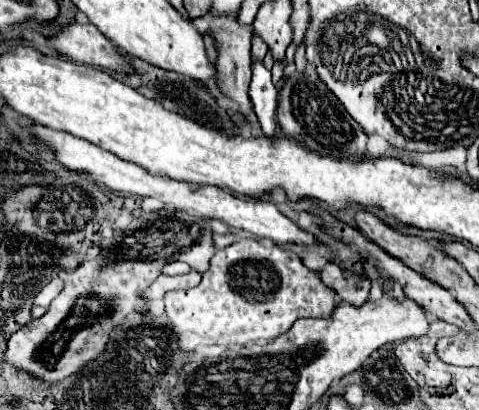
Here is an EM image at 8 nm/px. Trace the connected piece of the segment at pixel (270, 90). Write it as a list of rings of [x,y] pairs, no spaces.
[[[260,61],[252,63],[252,83],[250,83],[250,99],[254,105],[254,113],[262,125],[266,137],[276,137],[276,105],[278,105],[278,91],[270,79],[270,71],[264,69]]]

